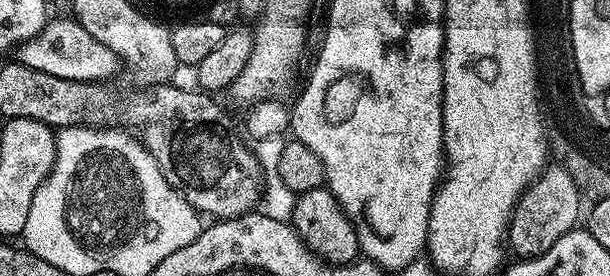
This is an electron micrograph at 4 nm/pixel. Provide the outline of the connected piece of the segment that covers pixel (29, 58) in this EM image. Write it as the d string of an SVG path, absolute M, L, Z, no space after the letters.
M49 18L44 28L30 41L21 44L18 49L19 62L30 69L38 69L42 73L50 73L50 77L66 77L70 81L86 81L87 83L104 83L120 71L122 60L114 49L102 45L80 22L73 18Z

